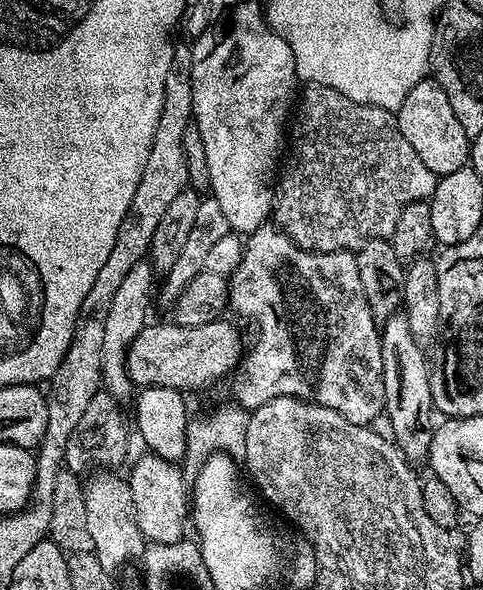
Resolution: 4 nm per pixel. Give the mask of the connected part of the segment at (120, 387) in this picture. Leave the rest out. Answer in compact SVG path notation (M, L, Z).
M146 260L135 264L135 268L131 268L131 272L127 272L127 276L123 276L123 284L119 284L118 291L115 292L115 300L111 300L111 312L107 312L107 324L103 324L103 364L101 365L101 381L103 388L109 394L115 395L118 400L132 399L135 394L133 381L129 378L129 369L125 366L125 357L129 351L129 346L139 336L139 332L143 332L145 326L150 325L149 309L153 306L153 298L155 294L155 286L153 290L153 278L155 279L155 271L153 263Z

